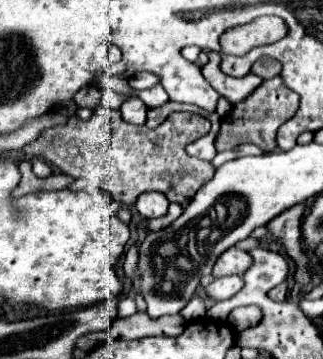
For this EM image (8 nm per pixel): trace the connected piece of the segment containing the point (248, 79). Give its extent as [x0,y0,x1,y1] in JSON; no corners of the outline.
[201,53,263,105]

